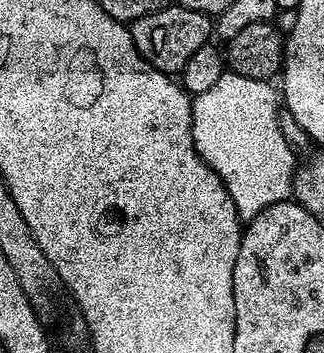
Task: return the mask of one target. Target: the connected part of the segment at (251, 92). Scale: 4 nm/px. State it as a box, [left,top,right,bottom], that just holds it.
[190,72,296,220]

